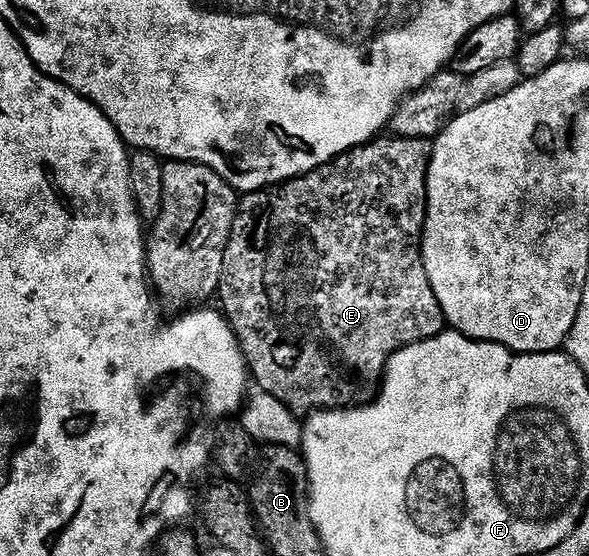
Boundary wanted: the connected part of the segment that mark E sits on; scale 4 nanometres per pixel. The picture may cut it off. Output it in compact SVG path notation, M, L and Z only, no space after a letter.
M380 136L366 146L358 146L356 150L348 150L340 158L326 162L320 169L274 187L273 194L279 198L271 198L272 191L266 189L258 191L257 196L244 197L238 203L217 298L218 301L223 301L222 313L235 333L244 360L249 364L254 363L255 353L266 352L266 342L271 342L275 350L283 350L283 358L291 369L287 378L263 378L257 386L260 391L275 397L296 415L307 416L312 412L347 408L352 403L370 403L379 393L379 381L393 354L409 344L424 342L443 333L445 319L441 304L437 304L437 296L433 296L433 284L429 284L429 276L425 276L423 263L423 225L427 219L427 173L431 163L431 147L432 143L425 138Z

